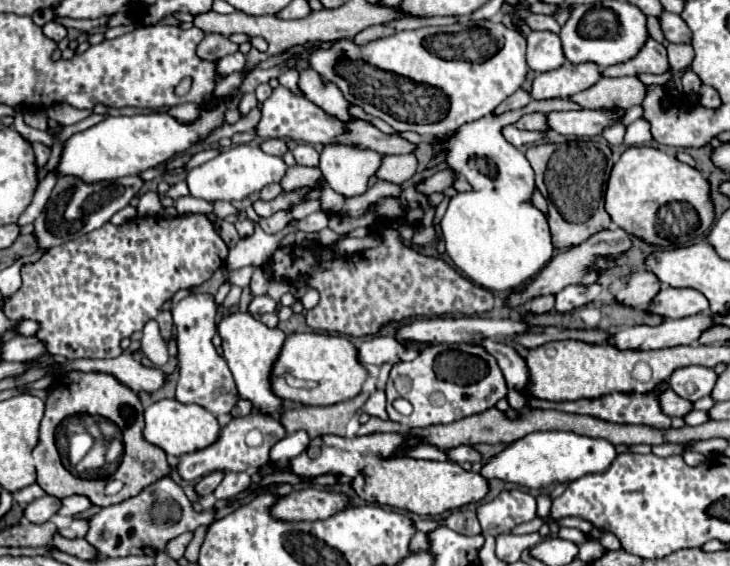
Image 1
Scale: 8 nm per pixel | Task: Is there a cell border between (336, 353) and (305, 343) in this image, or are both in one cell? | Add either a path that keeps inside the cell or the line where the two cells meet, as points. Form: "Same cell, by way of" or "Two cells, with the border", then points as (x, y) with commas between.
Same cell, by way of (321, 344)

